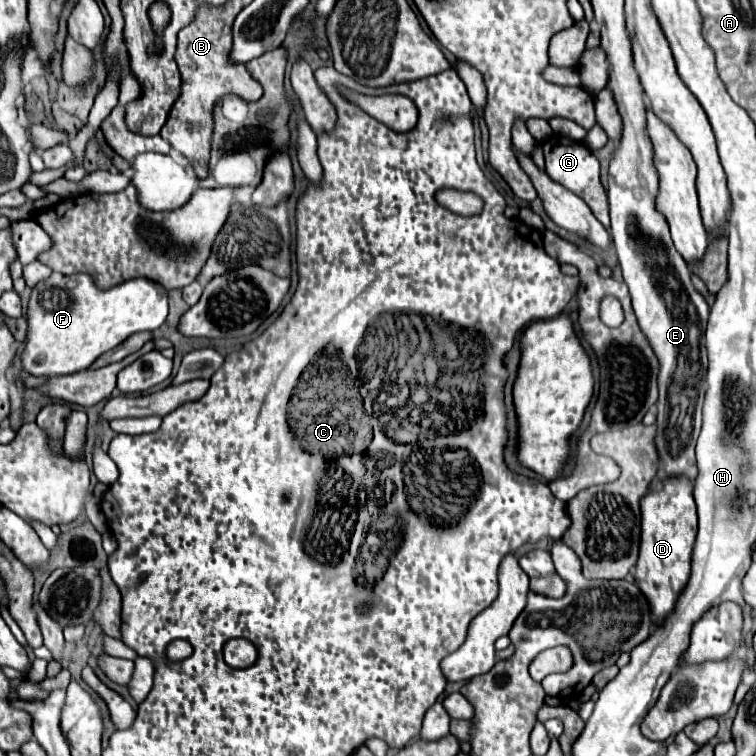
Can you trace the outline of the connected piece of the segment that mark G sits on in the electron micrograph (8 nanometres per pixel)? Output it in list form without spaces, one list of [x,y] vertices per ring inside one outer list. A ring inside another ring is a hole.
[[[549,137],[547,141],[541,143],[543,155],[545,155],[545,171],[547,175],[585,199],[585,203],[591,207],[593,215],[601,221],[605,229],[609,229],[609,211],[607,211],[607,193],[605,187],[599,179],[599,159],[591,153],[589,147],[585,147],[579,141],[571,141],[567,137]]]

